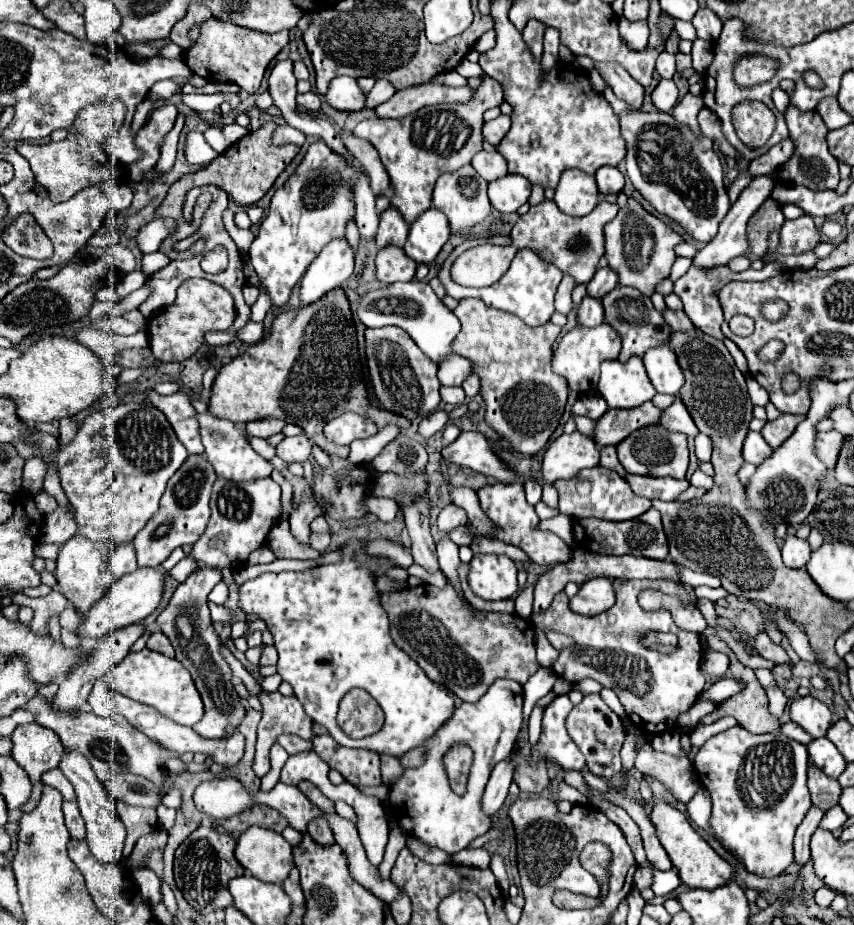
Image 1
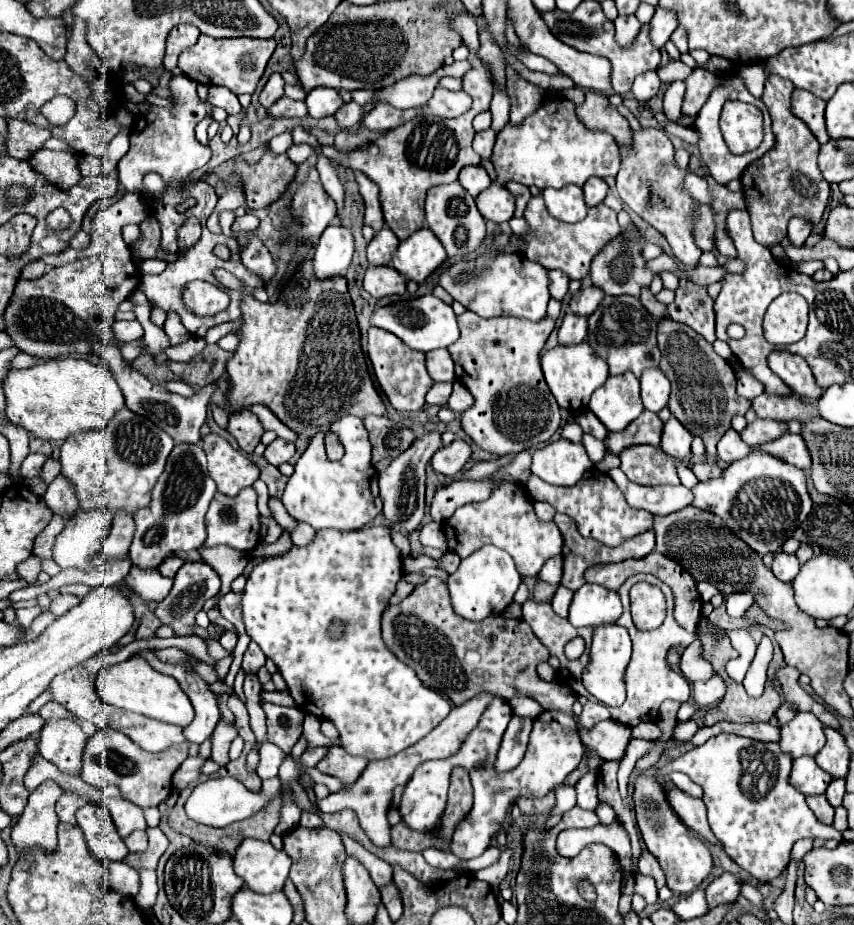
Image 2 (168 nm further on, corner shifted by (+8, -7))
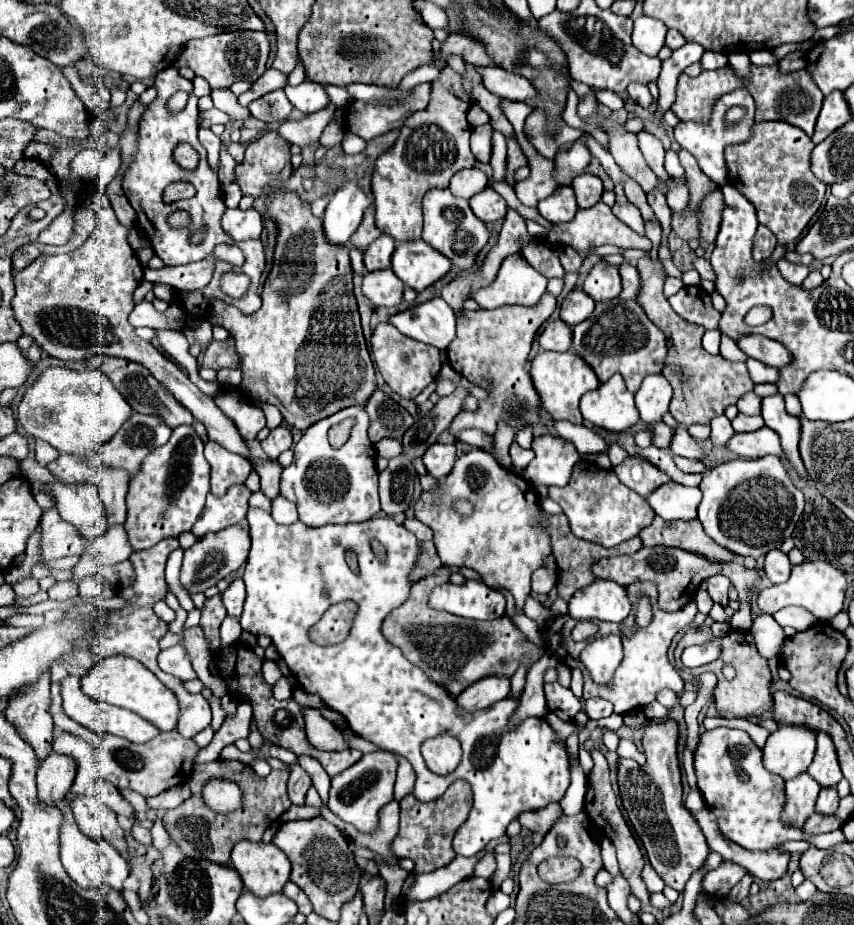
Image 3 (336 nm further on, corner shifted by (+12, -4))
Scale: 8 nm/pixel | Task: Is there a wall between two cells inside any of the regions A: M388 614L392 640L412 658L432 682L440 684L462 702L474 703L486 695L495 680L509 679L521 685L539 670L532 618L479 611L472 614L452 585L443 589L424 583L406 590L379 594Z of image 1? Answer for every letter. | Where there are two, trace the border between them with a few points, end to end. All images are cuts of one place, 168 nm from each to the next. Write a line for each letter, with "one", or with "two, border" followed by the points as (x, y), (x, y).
A: one

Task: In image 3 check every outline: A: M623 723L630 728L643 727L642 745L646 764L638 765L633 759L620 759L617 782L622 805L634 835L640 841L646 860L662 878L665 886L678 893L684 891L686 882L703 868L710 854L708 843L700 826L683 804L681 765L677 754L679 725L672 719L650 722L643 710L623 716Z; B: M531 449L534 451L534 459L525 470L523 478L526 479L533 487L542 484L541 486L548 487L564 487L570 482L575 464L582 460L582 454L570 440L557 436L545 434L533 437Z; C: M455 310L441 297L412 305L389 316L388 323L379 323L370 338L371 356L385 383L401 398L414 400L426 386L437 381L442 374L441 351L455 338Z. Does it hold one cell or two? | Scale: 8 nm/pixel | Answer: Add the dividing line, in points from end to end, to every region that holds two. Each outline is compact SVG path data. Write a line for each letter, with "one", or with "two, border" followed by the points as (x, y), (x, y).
A: one
B: one
C: two, border (388, 323), (407, 337), (422, 341), (441, 350)

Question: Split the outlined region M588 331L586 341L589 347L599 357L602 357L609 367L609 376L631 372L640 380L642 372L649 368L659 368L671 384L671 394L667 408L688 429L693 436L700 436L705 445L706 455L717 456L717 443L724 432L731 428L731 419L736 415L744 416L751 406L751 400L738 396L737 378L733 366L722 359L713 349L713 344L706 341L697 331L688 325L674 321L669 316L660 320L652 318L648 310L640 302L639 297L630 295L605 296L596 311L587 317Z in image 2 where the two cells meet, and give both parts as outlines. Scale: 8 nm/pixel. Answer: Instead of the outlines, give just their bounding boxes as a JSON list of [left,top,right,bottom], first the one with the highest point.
[[586,295,661,380],[657,316,751,456]]

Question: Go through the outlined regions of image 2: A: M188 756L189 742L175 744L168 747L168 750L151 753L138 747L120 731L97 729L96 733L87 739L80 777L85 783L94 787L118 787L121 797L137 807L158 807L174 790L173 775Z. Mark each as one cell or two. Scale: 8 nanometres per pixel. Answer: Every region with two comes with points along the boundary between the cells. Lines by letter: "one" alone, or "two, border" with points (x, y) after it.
A: one

